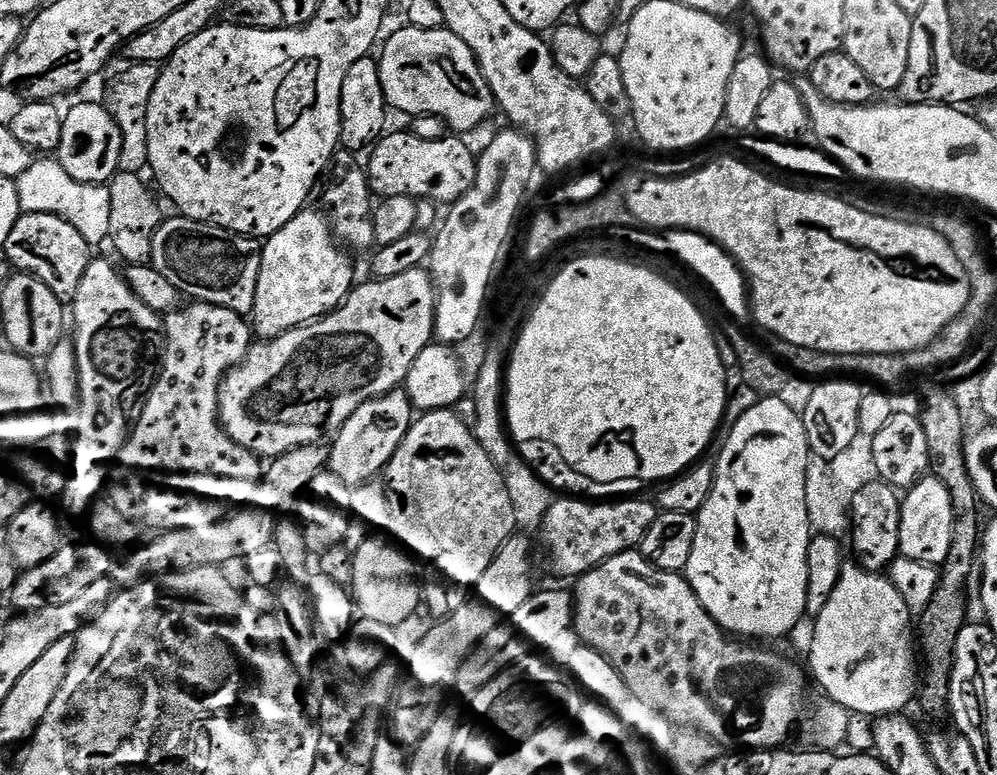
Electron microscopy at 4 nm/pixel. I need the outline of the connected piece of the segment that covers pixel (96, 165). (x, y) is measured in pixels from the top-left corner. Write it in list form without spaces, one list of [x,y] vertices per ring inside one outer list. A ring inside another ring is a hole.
[[[103,103],[76,104],[69,112],[63,113],[62,142],[58,149],[58,159],[62,170],[77,182],[98,184],[109,183],[112,175],[120,172],[122,158],[122,134],[118,122],[104,109]]]

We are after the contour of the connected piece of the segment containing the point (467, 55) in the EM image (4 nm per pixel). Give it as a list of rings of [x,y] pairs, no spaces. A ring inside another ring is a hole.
[[[403,26],[388,41],[384,44],[384,49],[378,55],[378,63],[380,65],[380,77],[382,78],[382,90],[384,91],[385,101],[389,105],[392,104],[400,112],[405,112],[408,118],[415,118],[418,116],[437,116],[442,118],[444,123],[448,125],[453,133],[461,134],[466,131],[474,130],[480,124],[485,123],[489,119],[492,108],[494,112],[494,101],[492,98],[492,91],[486,82],[486,78],[482,74],[482,70],[478,66],[478,62],[474,58],[474,54],[470,50],[470,46],[466,46],[466,42],[462,42],[462,38],[458,38],[458,34],[454,34],[449,28],[435,28],[434,30],[422,30],[421,28],[414,28],[411,26]]]

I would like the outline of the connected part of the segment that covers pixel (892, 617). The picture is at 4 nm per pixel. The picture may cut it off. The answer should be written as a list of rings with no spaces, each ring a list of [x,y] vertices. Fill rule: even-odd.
[[[855,562],[845,563],[842,574],[838,578],[838,586],[834,586],[834,594],[830,594],[830,602],[826,602],[826,606],[822,606],[822,614],[818,614],[814,618],[816,624],[812,628],[812,645],[808,648],[808,664],[810,676],[813,681],[820,683],[821,688],[833,703],[842,706],[850,714],[856,712],[860,716],[872,716],[871,718],[879,718],[882,716],[894,716],[905,711],[904,707],[908,703],[915,701],[918,696],[918,648],[914,643],[914,616],[909,612],[906,602],[902,598],[902,594],[898,594],[898,590],[894,587],[887,575],[879,572],[870,572],[867,568],[861,568]]]

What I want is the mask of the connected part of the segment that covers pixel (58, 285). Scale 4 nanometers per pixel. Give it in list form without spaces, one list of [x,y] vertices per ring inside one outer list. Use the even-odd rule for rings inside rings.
[[[25,212],[14,222],[14,230],[10,230],[10,238],[2,246],[3,255],[16,272],[26,272],[38,278],[54,290],[54,294],[65,302],[71,301],[78,290],[78,282],[82,282],[82,274],[86,274],[86,266],[94,258],[93,249],[61,216],[54,214],[38,214]]]

